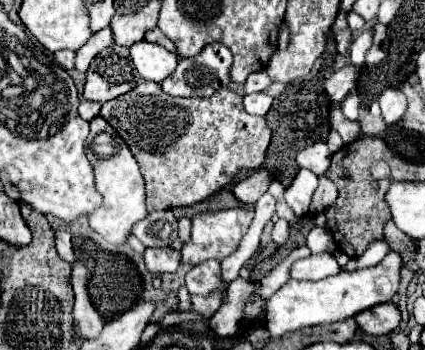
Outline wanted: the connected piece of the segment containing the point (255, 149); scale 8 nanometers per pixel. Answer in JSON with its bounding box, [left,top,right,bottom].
[100,81,272,213]

